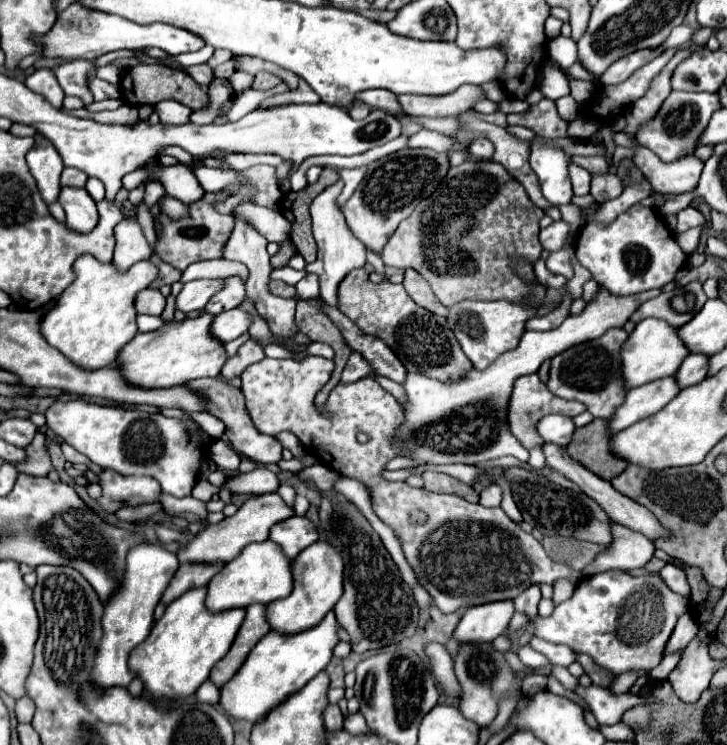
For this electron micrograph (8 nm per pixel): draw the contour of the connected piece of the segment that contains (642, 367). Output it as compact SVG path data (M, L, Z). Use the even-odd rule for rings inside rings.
M645 319L635 325L633 333L627 337L627 341L621 345L621 379L625 389L633 389L645 383L651 383L655 379L671 377L683 357L687 357L689 351L677 337L677 329L667 325L661 319Z

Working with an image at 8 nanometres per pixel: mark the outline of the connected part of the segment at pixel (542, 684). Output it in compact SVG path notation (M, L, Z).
M528 675L522 679L524 695L531 696L547 688L547 677L542 675Z

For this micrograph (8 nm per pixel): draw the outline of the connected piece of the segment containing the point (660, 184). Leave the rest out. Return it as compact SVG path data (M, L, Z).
M643 145L633 147L633 163L643 171L653 191L659 193L691 193L699 183L703 161L695 155L683 157L675 163L663 163L655 153Z

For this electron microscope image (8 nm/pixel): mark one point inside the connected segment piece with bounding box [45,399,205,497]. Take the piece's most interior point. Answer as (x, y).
(130, 442)

